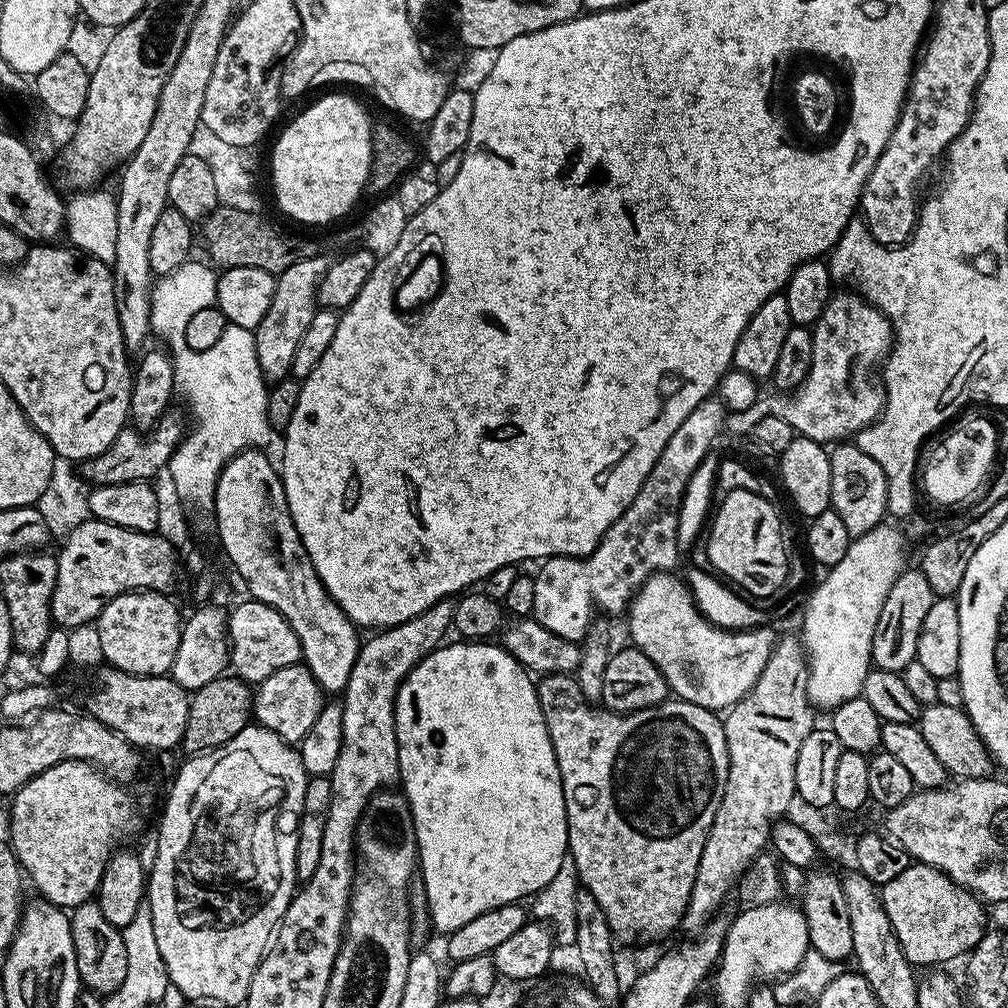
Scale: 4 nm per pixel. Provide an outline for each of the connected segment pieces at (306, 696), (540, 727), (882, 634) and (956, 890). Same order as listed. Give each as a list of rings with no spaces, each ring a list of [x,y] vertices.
[[[301,662],[282,666],[282,670],[274,670],[270,678],[255,685],[252,698],[252,714],[259,727],[278,734],[287,744],[299,745],[302,738],[306,738],[306,730],[314,726],[318,714],[326,703],[325,689],[319,680],[310,674],[310,670]]]
[[[456,642],[460,644],[445,643],[443,646],[435,648],[429,656],[422,658],[414,666],[414,670],[410,670],[410,674],[400,684],[400,689],[396,691],[396,737],[398,738],[398,762],[400,763],[399,783],[404,784],[402,787],[402,795],[408,799],[408,805],[412,811],[414,818],[414,826],[416,827],[416,847],[418,849],[418,872],[424,875],[424,884],[422,890],[428,899],[428,915],[430,924],[433,929],[444,932],[443,934],[451,934],[454,930],[458,930],[458,926],[466,926],[466,922],[470,922],[470,918],[478,918],[478,914],[486,914],[486,910],[494,910],[503,904],[514,904],[523,901],[523,896],[532,898],[536,892],[542,890],[544,886],[558,872],[559,866],[562,864],[564,856],[569,855],[568,850],[568,819],[566,818],[566,802],[564,801],[564,791],[562,790],[562,778],[560,777],[560,767],[556,761],[554,754],[554,746],[550,742],[550,734],[546,726],[546,718],[542,714],[542,706],[540,699],[536,693],[537,685],[534,683],[533,677],[528,669],[523,668],[510,653],[496,642]]]
[[[905,570],[898,582],[890,586],[890,594],[886,594],[886,602],[872,639],[872,662],[875,667],[887,672],[903,673],[904,667],[916,659],[922,622],[926,622],[926,614],[937,599],[936,593],[930,590],[930,582],[926,582],[926,574],[919,570]]]
[[[919,862],[909,863],[898,878],[886,882],[879,889],[880,901],[886,910],[886,918],[890,920],[890,926],[902,946],[902,954],[909,964],[919,966],[944,966],[947,960],[956,960],[972,951],[972,947],[984,937],[986,925],[984,925],[984,908],[979,896],[967,892],[960,884],[954,883],[950,877],[932,868],[928,864]]]

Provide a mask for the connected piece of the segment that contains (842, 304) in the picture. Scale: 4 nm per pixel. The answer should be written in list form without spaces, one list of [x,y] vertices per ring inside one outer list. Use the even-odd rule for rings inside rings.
[[[855,290],[840,291],[829,298],[826,310],[822,310],[816,323],[811,325],[814,354],[806,378],[793,392],[776,390],[773,391],[773,396],[761,395],[760,399],[754,402],[754,406],[750,406],[750,410],[728,412],[724,417],[724,432],[727,435],[748,438],[751,437],[754,426],[758,426],[758,422],[762,422],[762,418],[782,418],[782,422],[787,422],[797,436],[805,436],[819,444],[832,446],[837,442],[844,442],[855,437],[857,432],[870,427],[875,420],[879,420],[880,414],[884,410],[882,365],[888,359],[894,343],[892,324],[859,292]]]

